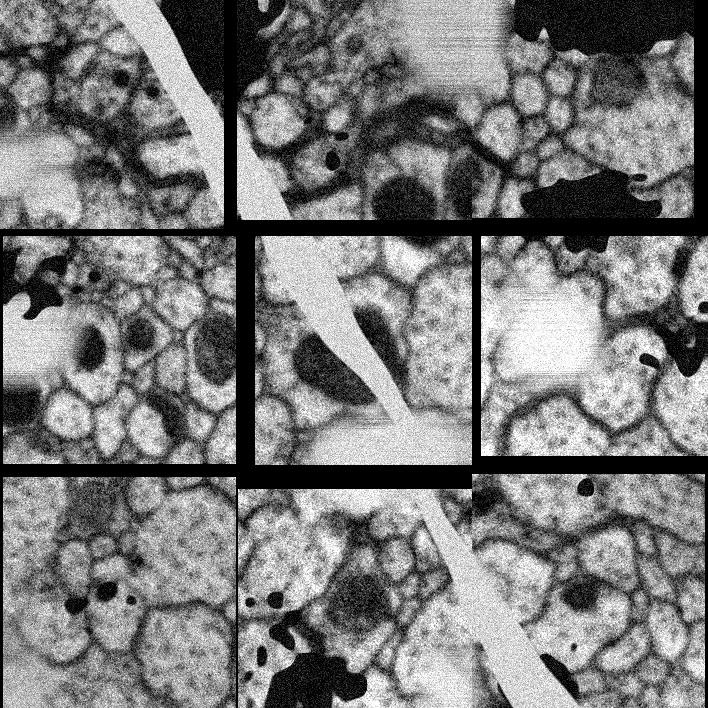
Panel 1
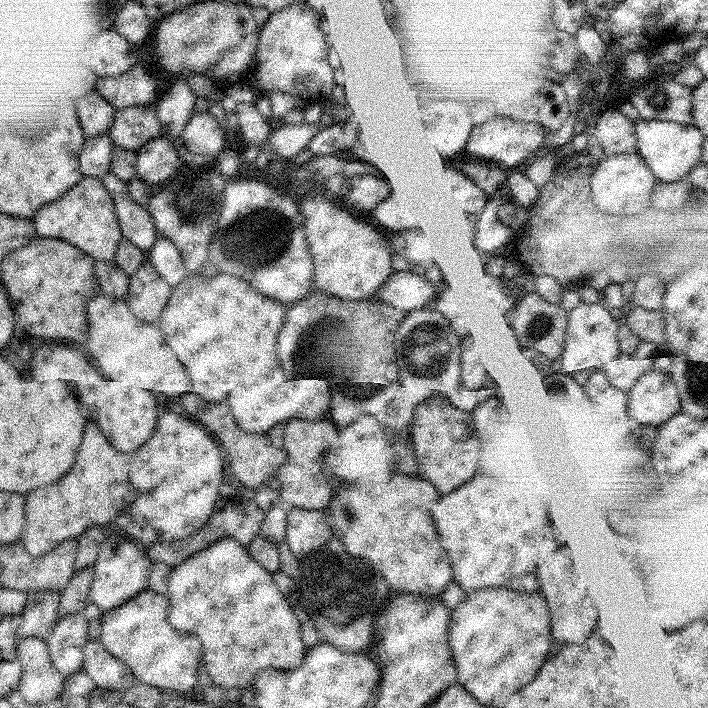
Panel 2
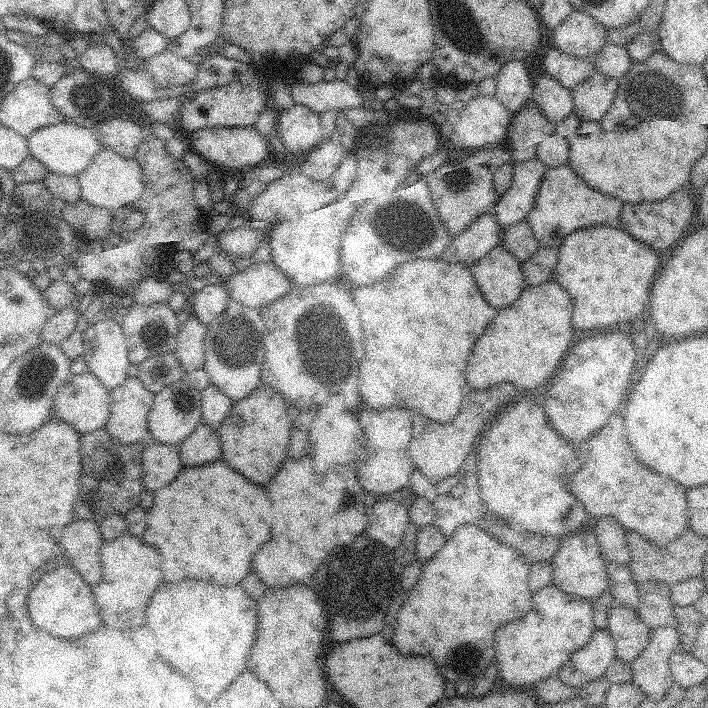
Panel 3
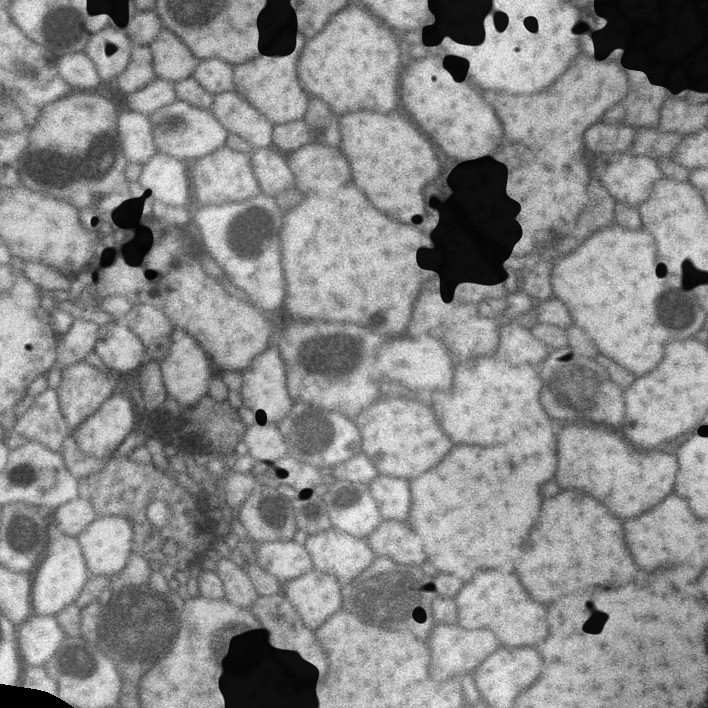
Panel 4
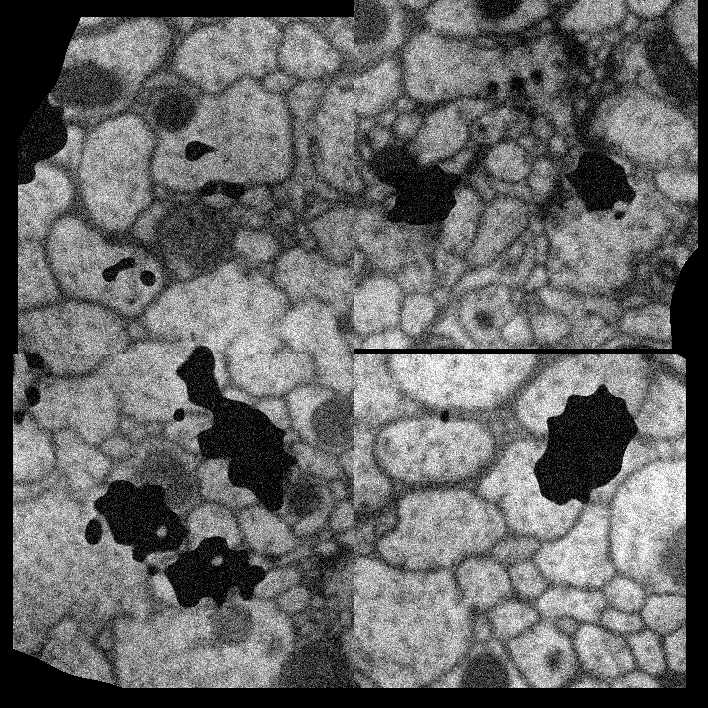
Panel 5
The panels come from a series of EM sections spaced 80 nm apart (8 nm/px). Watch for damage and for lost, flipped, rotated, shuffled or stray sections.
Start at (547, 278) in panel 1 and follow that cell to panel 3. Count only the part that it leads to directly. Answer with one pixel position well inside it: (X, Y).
(498, 275)

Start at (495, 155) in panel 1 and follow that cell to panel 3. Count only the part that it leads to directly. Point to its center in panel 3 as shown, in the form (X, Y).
(530, 136)

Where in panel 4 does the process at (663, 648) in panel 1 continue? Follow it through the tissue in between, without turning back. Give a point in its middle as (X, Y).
(704, 149)

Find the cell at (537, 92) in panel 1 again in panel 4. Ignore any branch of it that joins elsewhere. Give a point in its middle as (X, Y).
(158, 93)

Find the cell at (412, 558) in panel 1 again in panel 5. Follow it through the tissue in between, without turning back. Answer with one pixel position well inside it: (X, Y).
(256, 248)

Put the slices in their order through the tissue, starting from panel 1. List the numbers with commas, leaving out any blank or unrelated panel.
1, 2, 3, 5, 4

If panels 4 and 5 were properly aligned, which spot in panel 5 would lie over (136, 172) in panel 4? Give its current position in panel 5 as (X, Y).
(626, 25)

